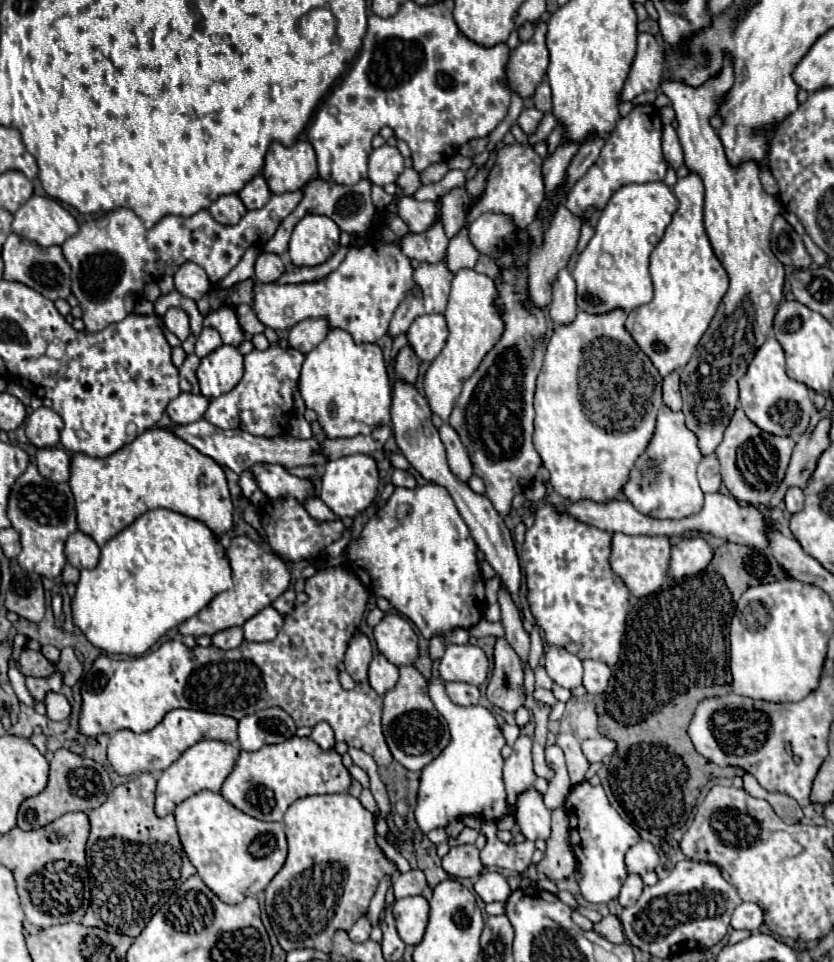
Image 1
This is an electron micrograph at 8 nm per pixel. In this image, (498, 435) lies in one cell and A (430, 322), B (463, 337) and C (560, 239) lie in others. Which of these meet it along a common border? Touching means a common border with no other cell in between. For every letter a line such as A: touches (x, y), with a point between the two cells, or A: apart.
A: apart
B: touches (487, 351)
C: touches (527, 284)

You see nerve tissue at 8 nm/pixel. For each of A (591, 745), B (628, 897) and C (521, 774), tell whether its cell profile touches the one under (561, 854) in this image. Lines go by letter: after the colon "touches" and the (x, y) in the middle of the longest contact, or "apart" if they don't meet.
A: apart
B: apart
C: apart

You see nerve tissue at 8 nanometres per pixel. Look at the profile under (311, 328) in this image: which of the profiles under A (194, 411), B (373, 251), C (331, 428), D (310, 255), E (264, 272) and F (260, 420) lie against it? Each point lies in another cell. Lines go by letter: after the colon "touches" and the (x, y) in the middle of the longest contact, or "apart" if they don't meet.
A: apart
B: touches (313, 317)
C: touches (318, 344)
D: apart
E: apart
F: touches (297, 349)

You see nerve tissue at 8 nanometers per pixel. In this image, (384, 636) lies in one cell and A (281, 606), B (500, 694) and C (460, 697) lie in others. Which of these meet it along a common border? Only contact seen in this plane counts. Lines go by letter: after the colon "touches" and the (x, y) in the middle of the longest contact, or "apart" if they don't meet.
A: apart
B: apart
C: apart

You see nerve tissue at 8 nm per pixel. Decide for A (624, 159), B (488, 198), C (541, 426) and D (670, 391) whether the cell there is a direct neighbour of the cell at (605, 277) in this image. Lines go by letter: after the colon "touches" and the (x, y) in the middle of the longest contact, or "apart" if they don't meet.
A: touches (625, 185)
B: apart
C: touches (603, 314)
D: apart

